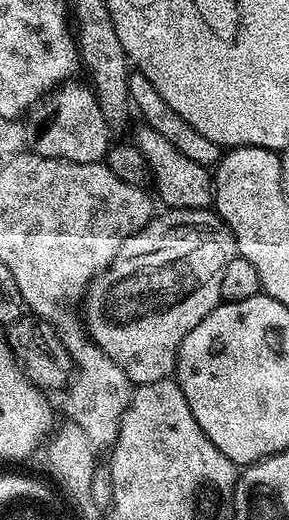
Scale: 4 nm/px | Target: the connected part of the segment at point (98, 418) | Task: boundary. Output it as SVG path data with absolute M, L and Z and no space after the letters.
M81 329L63 330L62 333L64 345L72 356L76 372L66 389L68 402L65 403L64 409L68 412L67 420L82 427L93 449L108 451L116 443L120 420L126 411L128 400L132 398L134 386L122 371L122 367L118 367L118 363L114 363L105 353L101 353L100 348L90 340L89 334Z

